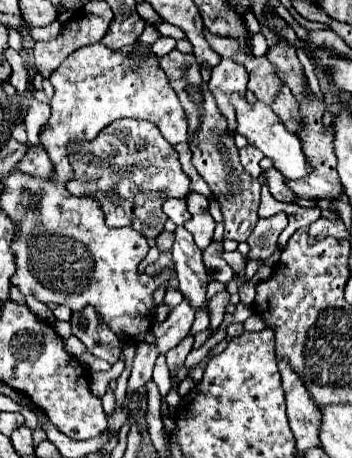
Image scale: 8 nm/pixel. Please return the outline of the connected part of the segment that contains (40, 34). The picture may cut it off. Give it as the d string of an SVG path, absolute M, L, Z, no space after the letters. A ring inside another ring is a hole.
M60 21L48 25L48 27L28 27L28 35L34 39L34 41L46 41L46 39L54 39L54 35L62 33L64 25Z

